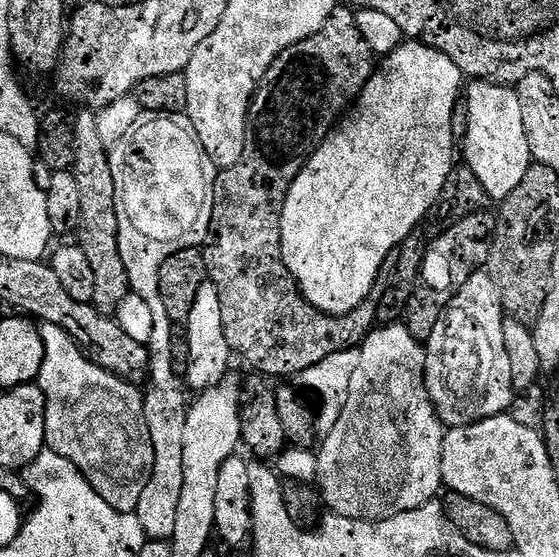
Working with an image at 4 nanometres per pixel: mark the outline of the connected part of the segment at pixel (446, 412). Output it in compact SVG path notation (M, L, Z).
M487 272L470 276L434 324L424 355L424 379L436 414L445 427L469 426L511 411L514 391L503 324L506 315L498 288Z

